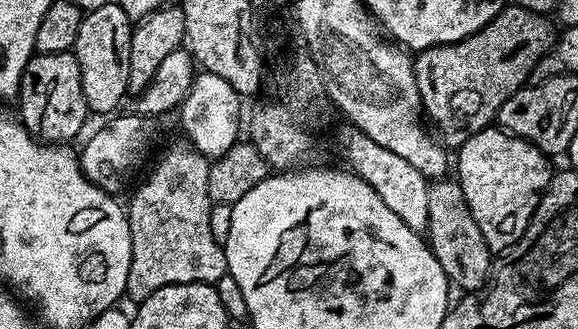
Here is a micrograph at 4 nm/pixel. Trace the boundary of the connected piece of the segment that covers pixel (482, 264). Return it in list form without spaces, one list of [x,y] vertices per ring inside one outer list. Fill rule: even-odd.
[[[444,178],[435,181],[430,187],[430,220],[428,221],[428,242],[432,252],[443,268],[443,272],[449,281],[456,287],[460,286],[464,292],[481,291],[489,281],[492,274],[492,251],[482,236],[482,230],[478,228],[477,221],[474,220],[473,213],[470,212],[469,205],[466,204],[465,194],[461,190],[459,181],[450,181]]]

